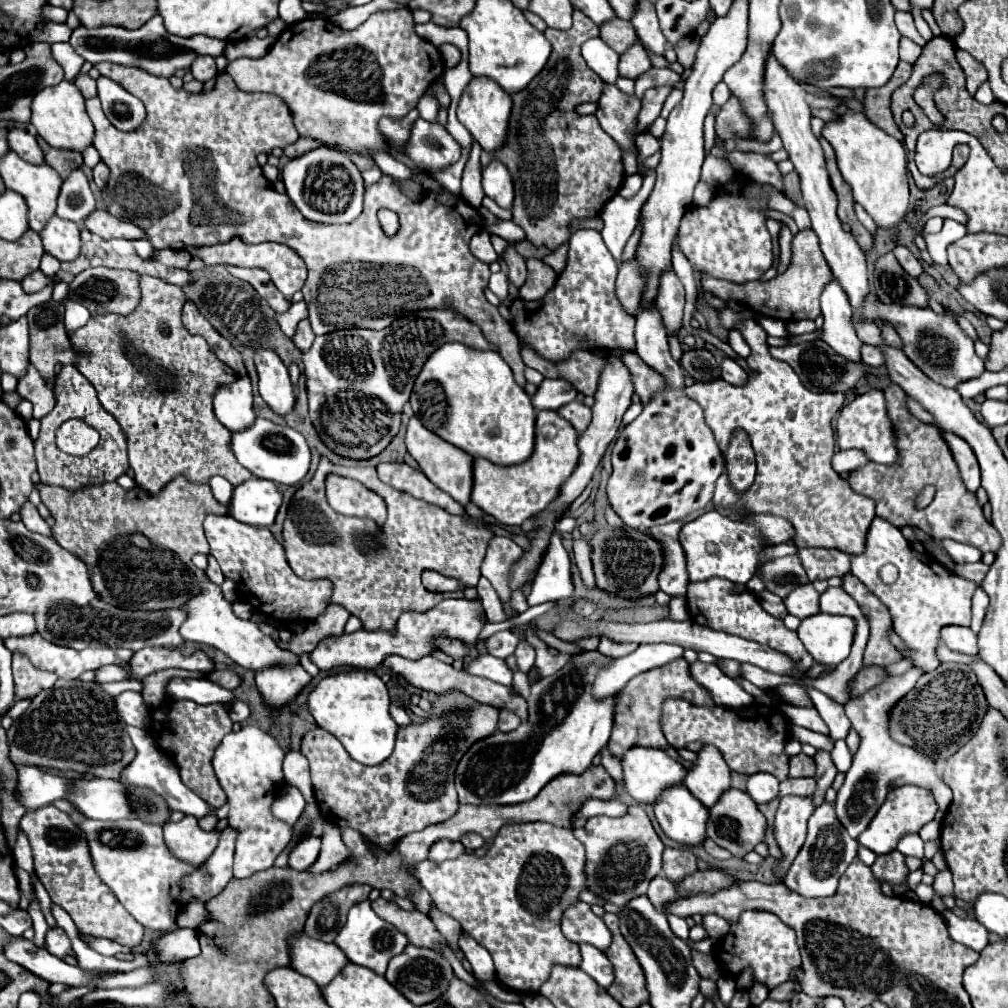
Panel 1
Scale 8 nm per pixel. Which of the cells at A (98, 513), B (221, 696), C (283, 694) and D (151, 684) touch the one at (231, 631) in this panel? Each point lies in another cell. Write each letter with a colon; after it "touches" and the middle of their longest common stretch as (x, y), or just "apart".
A: touches (195, 593)
B: apart
C: touches (277, 664)
D: apart

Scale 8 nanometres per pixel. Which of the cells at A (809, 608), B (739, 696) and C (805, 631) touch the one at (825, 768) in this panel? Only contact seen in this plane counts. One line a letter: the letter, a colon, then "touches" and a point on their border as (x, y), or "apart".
A: apart
B: apart
C: apart

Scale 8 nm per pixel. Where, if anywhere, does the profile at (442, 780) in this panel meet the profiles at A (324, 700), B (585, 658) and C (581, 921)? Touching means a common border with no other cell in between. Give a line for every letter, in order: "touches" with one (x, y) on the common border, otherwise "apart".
A: touches (350, 754)
B: touches (459, 761)
C: apart

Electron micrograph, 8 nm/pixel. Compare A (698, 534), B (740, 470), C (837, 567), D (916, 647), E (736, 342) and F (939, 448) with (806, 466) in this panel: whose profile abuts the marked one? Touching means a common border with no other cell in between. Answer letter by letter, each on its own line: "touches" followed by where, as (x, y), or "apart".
A: touches (779, 516)
B: touches (754, 459)
C: touches (827, 548)
D: touches (865, 539)
E: touches (744, 339)
F: touches (863, 496)

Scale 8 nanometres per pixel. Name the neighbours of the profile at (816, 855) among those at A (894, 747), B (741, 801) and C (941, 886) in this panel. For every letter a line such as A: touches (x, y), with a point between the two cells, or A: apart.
A: touches (842, 824)
B: apart
C: apart

